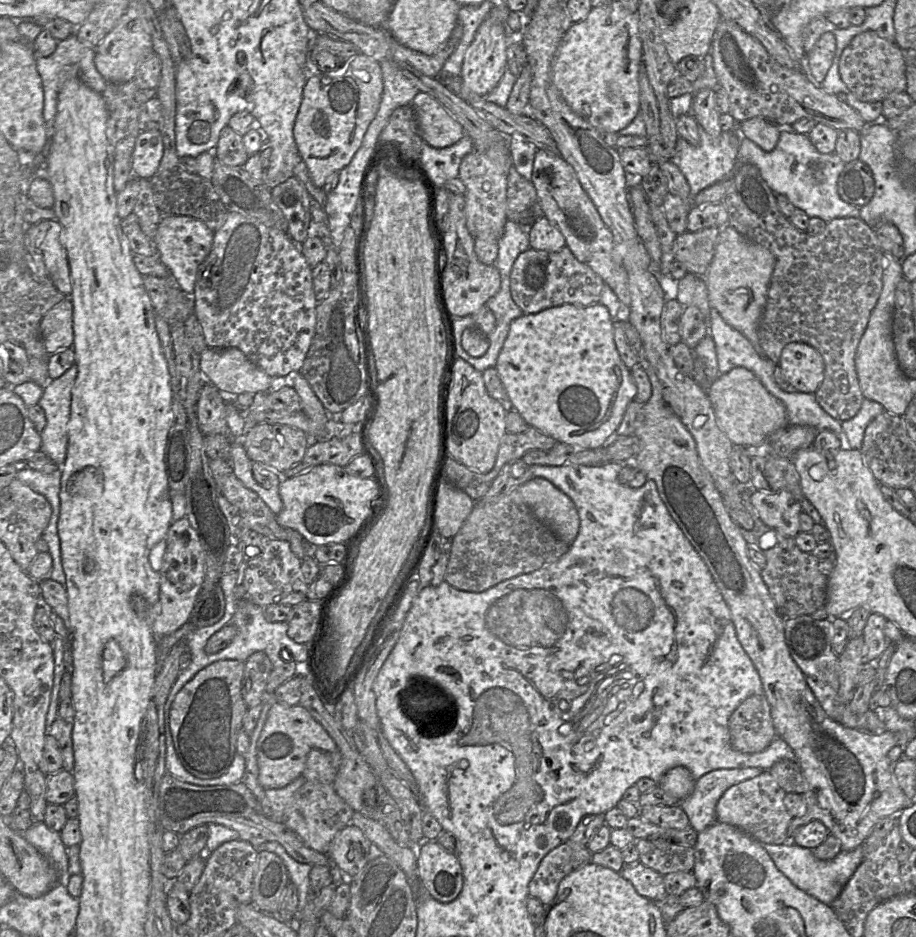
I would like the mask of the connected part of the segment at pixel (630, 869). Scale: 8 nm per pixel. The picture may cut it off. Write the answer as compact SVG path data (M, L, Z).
M641 862L625 865L619 873L632 883L641 896L646 897L653 902L661 902L668 895L663 875Z

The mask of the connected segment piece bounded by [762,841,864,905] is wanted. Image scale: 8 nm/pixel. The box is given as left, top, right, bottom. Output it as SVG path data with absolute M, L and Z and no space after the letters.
M793 841L783 844L762 844L777 869L781 871L796 887L813 896L824 904L831 905L864 859L862 846L851 851L841 851L831 860L820 860L812 849L801 847Z

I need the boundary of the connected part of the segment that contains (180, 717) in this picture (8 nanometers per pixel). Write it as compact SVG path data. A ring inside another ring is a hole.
M218 660L200 670L176 695L170 708L170 731L175 751L183 767L192 775L202 779L213 779L224 775L237 753L237 737L243 729L243 719L248 707L242 697L241 685L245 662Z

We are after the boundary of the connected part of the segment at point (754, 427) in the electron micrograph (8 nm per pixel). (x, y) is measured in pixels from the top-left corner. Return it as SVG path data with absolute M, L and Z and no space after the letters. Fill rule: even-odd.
M737 367L720 374L707 390L718 425L737 447L756 447L774 431L788 425L787 413L780 400L763 386L748 369Z

